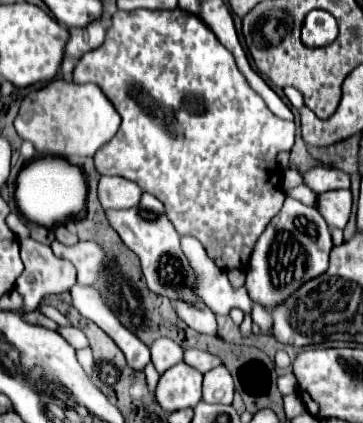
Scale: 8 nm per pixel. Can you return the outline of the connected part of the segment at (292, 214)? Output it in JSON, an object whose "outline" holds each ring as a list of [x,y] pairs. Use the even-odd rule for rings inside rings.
{"outline":[[[286,197],[282,211],[268,223],[266,231],[256,241],[254,253],[246,267],[246,291],[254,303],[272,311],[276,303],[284,303],[292,291],[298,291],[306,281],[322,275],[328,269],[328,255],[332,249],[330,229],[324,217],[300,201]]]}

